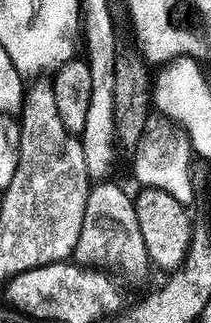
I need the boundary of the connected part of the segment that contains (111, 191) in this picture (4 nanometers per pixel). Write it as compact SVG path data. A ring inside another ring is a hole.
M95 184L90 190L87 213L84 215L83 233L79 245L73 253L73 260L86 267L109 263L116 267L116 259L110 261L110 255L118 255L120 263L124 261L124 271L129 265L139 265L143 271L151 268L152 262L148 255L148 247L144 243L144 233L140 231L140 219L136 215L136 201L129 197L118 185Z

